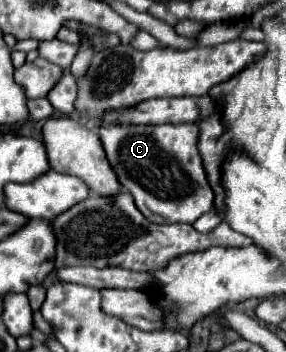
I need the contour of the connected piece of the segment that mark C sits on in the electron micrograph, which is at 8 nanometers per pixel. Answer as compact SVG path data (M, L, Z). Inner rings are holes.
M104 121L100 127L100 139L106 157L124 189L134 195L136 207L148 215L148 209L168 221L162 223L194 223L200 215L208 213L214 205L214 191L208 183L202 157L198 153L198 125L124 125L116 121Z

